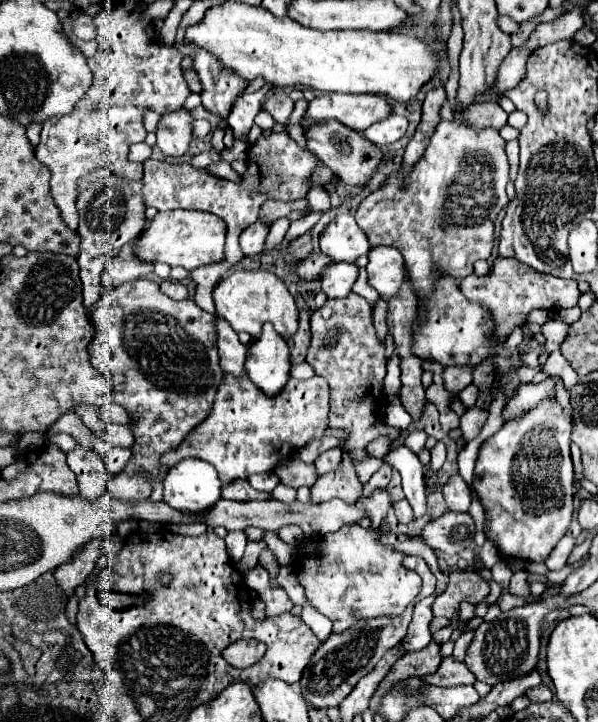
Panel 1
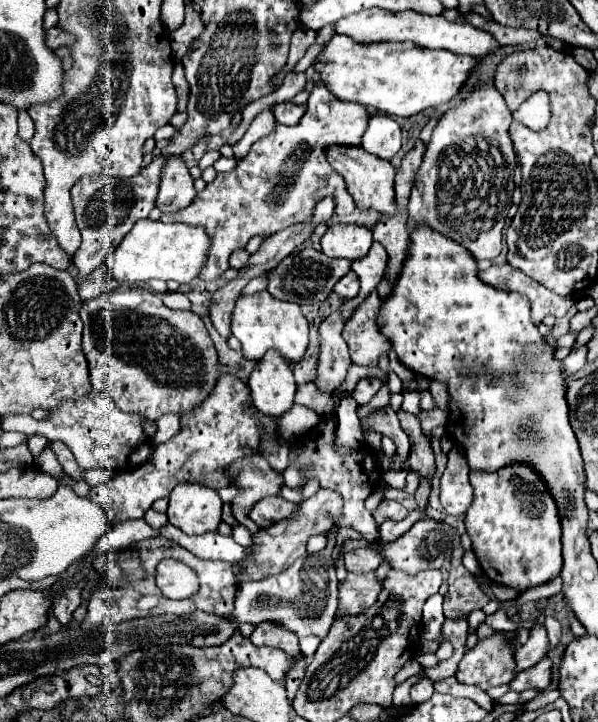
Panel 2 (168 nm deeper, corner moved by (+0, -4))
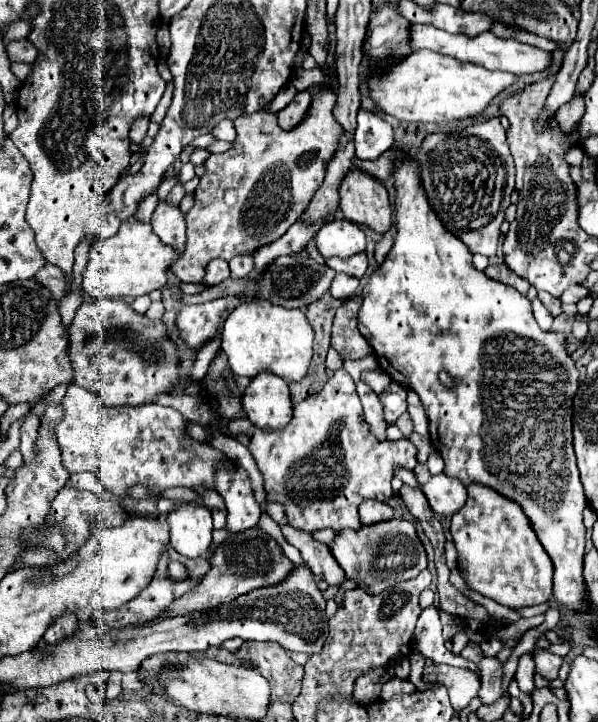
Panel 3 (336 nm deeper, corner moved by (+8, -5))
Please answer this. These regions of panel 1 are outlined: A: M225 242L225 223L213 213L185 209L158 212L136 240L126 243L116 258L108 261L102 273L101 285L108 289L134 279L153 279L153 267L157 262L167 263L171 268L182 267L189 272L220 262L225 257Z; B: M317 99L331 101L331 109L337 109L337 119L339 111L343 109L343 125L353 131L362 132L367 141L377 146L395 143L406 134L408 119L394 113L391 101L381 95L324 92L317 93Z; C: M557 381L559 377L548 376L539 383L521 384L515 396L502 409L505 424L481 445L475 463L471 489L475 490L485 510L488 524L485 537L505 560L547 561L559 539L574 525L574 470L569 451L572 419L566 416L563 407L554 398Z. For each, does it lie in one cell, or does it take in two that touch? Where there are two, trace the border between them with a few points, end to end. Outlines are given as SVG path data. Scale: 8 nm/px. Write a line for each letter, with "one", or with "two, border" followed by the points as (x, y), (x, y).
A: two, border (135, 240), (132, 244), (132, 254), (142, 262), (151, 262), (153, 264)
B: two, border (393, 112), (389, 116), (373, 122), (362, 132)
C: two, border (553, 398), (545, 397), (533, 408), (505, 422)

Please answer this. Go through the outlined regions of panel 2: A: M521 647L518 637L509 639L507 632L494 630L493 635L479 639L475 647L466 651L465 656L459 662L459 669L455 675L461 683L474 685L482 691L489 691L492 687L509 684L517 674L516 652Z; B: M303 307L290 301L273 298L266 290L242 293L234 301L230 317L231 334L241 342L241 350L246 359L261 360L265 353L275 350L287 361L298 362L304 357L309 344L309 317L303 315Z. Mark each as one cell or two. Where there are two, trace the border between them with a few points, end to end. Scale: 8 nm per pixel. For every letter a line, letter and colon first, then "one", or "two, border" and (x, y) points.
A: one
B: one

